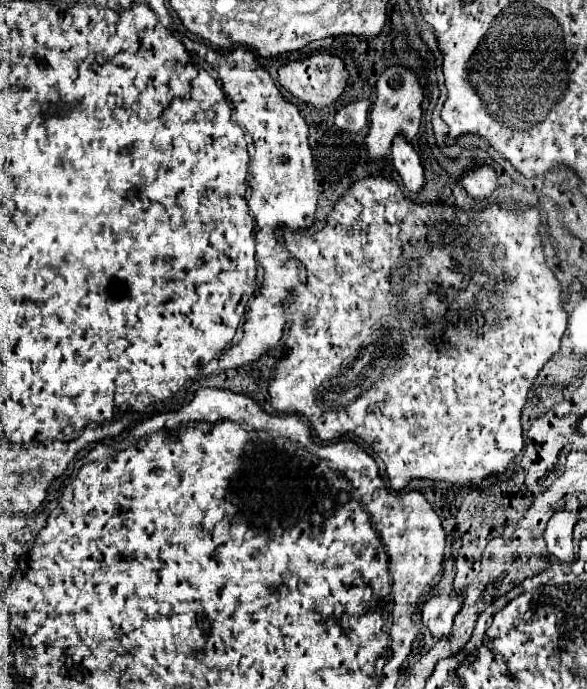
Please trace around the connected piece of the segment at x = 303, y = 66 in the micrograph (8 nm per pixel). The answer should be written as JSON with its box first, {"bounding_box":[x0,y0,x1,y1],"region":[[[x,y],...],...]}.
{"bounding_box":[278,53,350,109],"region":[[[326,53],[294,60],[292,63],[282,65],[278,69],[280,85],[286,91],[290,91],[294,97],[298,97],[300,101],[312,103],[318,109],[332,105],[342,95],[342,91],[344,91],[344,87],[348,83],[348,77],[350,75],[348,75],[348,71],[344,67],[344,61],[340,57],[336,57],[336,55],[326,55]]]}

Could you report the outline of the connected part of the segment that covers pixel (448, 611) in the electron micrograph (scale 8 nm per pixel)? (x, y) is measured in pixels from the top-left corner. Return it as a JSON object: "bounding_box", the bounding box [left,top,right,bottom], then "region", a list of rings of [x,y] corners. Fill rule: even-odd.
{"bounding_box":[422,593,462,637],"region":[[[436,593],[422,607],[422,623],[432,631],[434,637],[448,635],[454,625],[454,615],[462,605],[462,595],[458,593]]]}

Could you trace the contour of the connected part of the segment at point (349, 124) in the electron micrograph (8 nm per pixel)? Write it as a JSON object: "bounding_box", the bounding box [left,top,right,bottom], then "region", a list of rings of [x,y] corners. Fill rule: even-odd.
{"bounding_box":[336,99,370,131],"region":[[[362,99],[362,101],[354,101],[346,107],[342,107],[336,115],[338,127],[346,129],[346,131],[360,131],[366,121],[368,121],[368,109],[370,109],[370,101]]]}

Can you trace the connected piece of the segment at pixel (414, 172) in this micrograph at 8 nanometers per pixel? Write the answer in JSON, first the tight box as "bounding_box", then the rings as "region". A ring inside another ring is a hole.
{"bounding_box":[390,135,424,195],"region":[[[404,135],[394,137],[390,157],[392,157],[392,163],[394,163],[396,171],[400,173],[406,189],[412,195],[416,195],[424,185],[424,169],[420,165],[418,153],[414,151],[414,147],[410,145],[410,141]]]}

